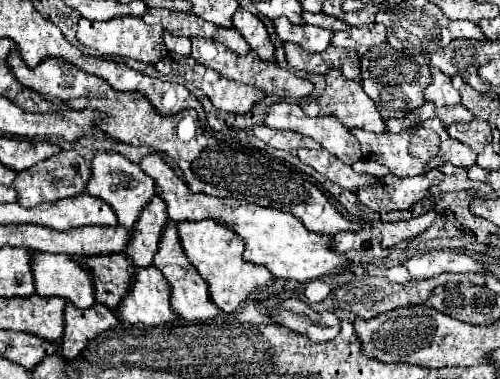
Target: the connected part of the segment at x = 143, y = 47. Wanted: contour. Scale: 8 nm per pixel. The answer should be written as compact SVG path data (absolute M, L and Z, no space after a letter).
M118 16L118 18L106 20L106 22L80 18L76 38L84 46L98 50L102 56L126 56L126 58L134 58L140 62L156 64L158 60L162 60L168 54L168 50L164 48L164 42L162 42L162 28L160 26L148 26L138 16Z

